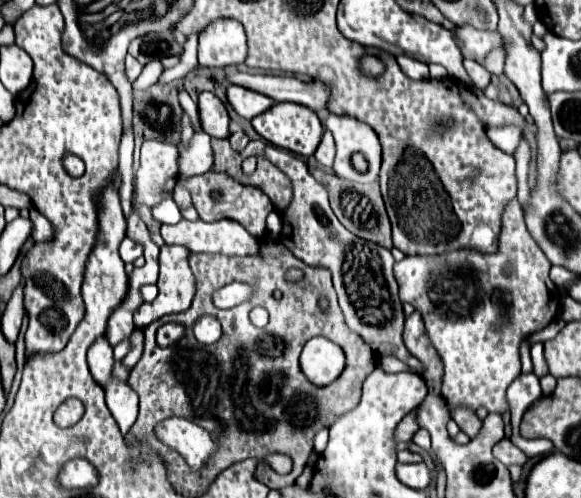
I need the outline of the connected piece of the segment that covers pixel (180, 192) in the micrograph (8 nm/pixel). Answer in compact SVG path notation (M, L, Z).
M179 174L177 178L177 183L174 189L173 198L174 201L177 203L177 205L181 207L186 207L192 204L191 201L191 195L190 193L185 189L185 182L187 181L188 177Z

